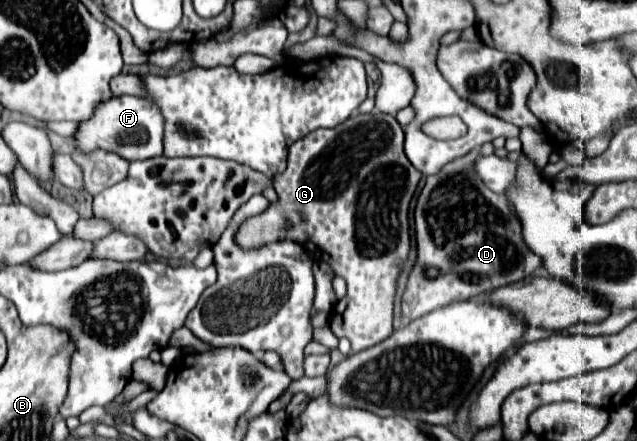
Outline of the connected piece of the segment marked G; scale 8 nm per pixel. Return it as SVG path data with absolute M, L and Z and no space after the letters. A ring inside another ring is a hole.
M381 112L353 114L343 124L313 130L309 136L289 146L287 170L281 176L275 176L279 202L271 204L261 216L243 222L237 232L237 244L243 244L243 248L255 248L259 244L289 238L309 250L313 258L319 258L319 250L327 254L327 258L321 260L331 264L335 274L347 282L347 296L335 306L329 328L337 338L347 338L353 352L365 350L393 332L397 278L411 250L407 212L419 180L421 172L417 172L403 152L403 130L395 116ZM285 222L291 222L289 230L285 230Z

